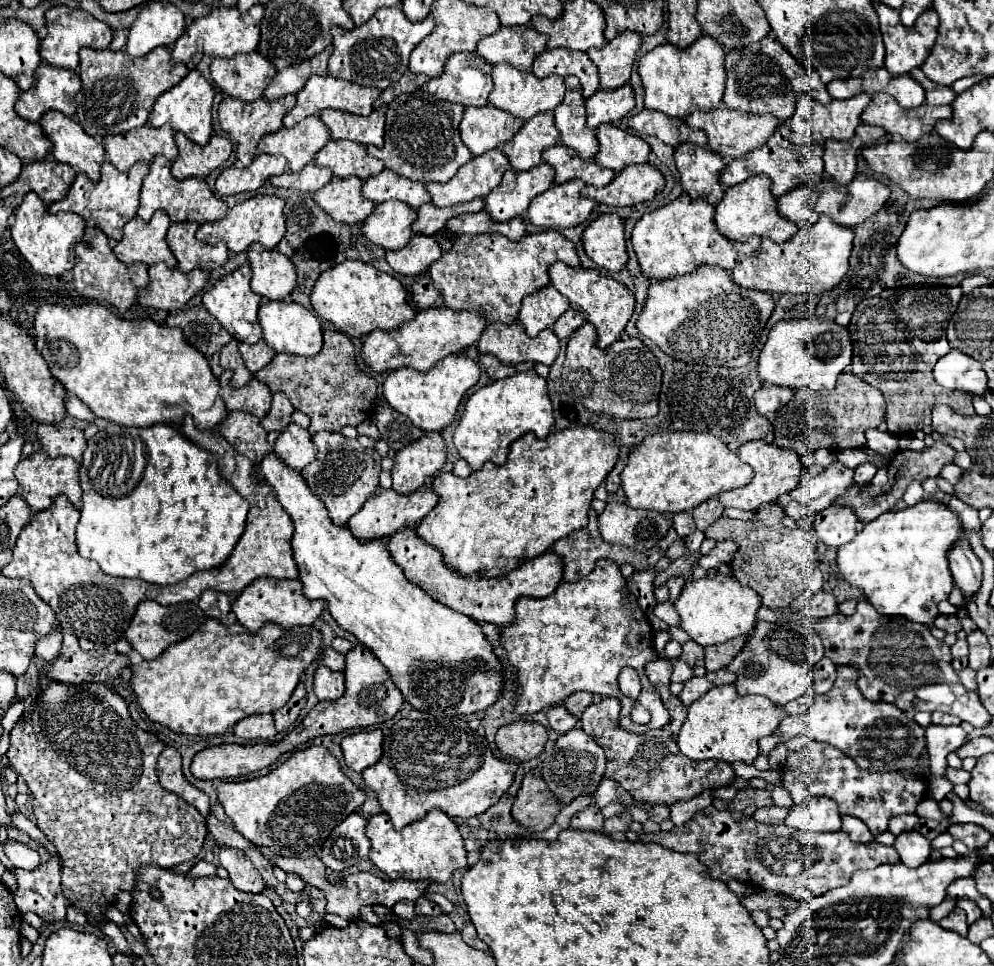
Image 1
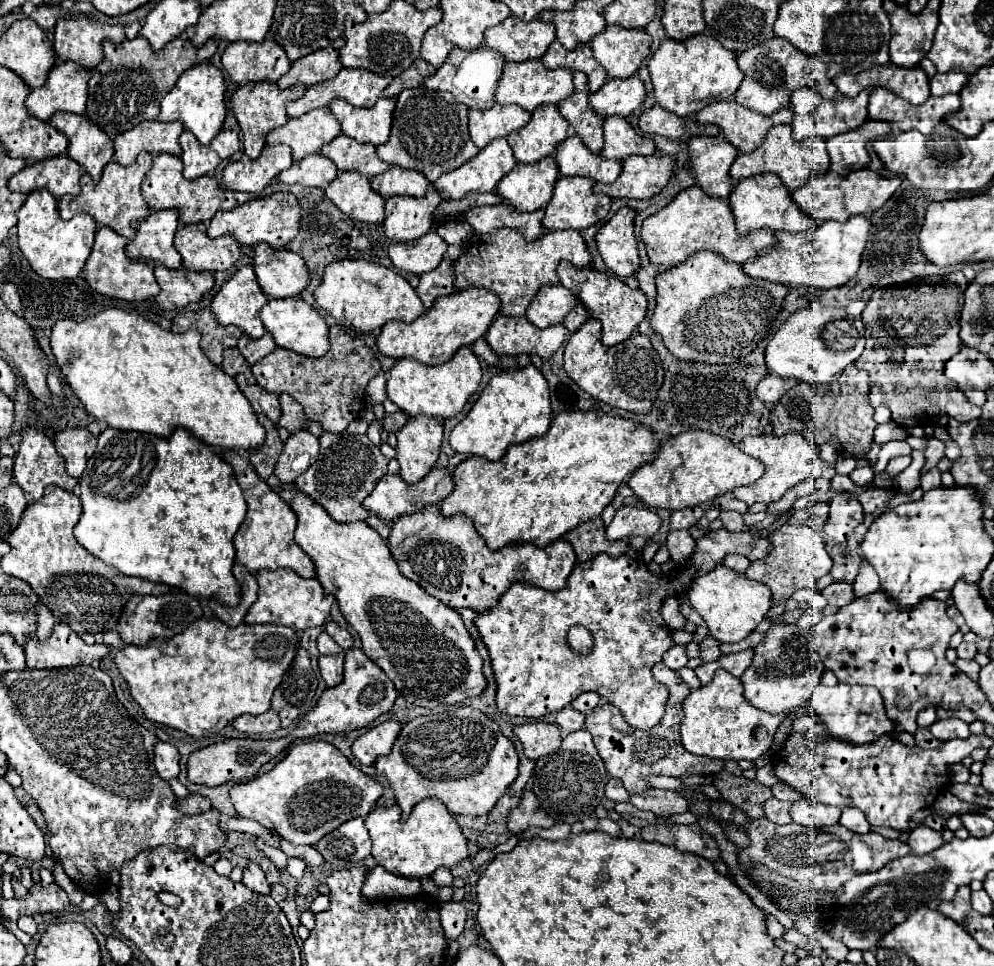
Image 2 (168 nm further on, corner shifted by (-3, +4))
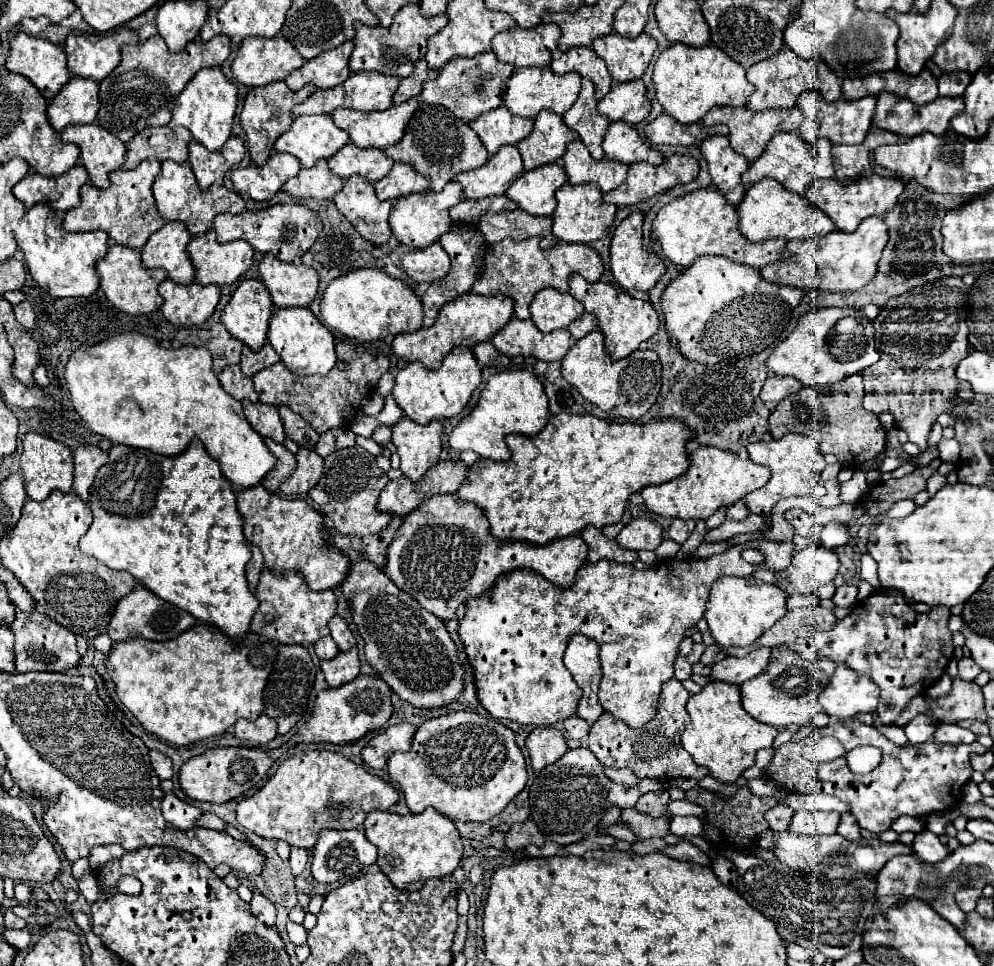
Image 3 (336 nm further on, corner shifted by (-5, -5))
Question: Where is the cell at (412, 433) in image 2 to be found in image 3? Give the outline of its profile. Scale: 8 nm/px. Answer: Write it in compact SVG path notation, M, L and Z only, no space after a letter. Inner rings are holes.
M401 417L393 425L393 445L401 457L401 471L407 479L421 479L427 469L439 461L441 453L441 433L439 421L419 425L409 417Z

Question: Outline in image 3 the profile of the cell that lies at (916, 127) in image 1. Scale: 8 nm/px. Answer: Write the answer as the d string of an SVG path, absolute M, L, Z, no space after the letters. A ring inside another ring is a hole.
M883 91L877 99L873 123L875 127L897 133L901 137L913 137L913 135L919 135L919 131L931 131L933 135L943 135L949 127L951 117L957 115L959 111L963 111L963 97L937 97L933 103L915 105L909 99L901 99L899 95Z

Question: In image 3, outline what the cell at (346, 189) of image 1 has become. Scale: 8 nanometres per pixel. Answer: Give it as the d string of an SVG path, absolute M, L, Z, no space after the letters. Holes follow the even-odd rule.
M351 175L349 179L345 179L343 189L335 195L333 201L335 201L337 209L351 221L351 225L353 225L367 241L371 241L373 245L385 245L385 243L389 241L389 237L391 237L391 227L389 227L387 217L389 217L389 211L391 211L391 207L393 207L393 201L391 201L391 199L389 199L389 201L379 201L377 195L375 195L373 185L371 185L367 179L363 179L361 175Z

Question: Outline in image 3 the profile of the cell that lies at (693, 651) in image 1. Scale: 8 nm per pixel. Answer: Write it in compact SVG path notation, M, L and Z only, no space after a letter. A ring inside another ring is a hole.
M709 645L709 647L705 649L705 653L701 655L701 663L713 667L713 665L715 665L719 659L723 659L723 657L725 657L725 653L723 653L717 645Z

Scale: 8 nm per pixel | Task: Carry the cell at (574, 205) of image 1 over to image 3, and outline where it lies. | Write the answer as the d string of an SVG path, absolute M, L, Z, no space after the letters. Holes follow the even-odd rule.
M565 183L557 189L557 209L553 213L553 235L563 243L591 243L597 239L605 239L613 227L617 207L603 203L603 195L599 185L571 185Z

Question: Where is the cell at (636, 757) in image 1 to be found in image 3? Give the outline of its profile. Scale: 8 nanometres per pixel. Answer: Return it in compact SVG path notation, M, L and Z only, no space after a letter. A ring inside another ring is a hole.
M669 679L661 687L659 703L657 703L657 715L649 723L645 723L641 729L631 729L625 725L621 719L613 717L611 713L603 713L599 721L591 727L587 735L587 749L599 759L601 765L605 767L629 767L633 773L643 779L643 777L669 777L669 779L695 779L701 781L703 777L709 775L705 767L699 767L691 755L683 749L681 745L681 731L685 729L685 723L689 719L685 703L691 695L687 689L681 685L677 679Z

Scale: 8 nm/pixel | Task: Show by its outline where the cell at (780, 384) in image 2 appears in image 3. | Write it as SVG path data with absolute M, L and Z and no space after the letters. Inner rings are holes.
M771 375L765 379L763 389L761 389L761 399L765 403L779 403L791 393L797 393L801 389L801 383L795 377L781 377L781 375Z

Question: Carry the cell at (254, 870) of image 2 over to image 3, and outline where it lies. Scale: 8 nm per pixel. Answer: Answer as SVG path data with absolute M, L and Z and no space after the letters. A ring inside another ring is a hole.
M255 893L253 895L253 901L251 901L251 913L261 921L265 923L267 927L273 927L275 925L275 905L261 893Z

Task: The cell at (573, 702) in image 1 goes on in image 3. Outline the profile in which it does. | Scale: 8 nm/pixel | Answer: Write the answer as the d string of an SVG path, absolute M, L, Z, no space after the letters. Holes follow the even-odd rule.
M581 635L571 637L571 645L565 651L565 667L573 673L576 683L583 689L577 715L581 719L587 719L589 725L593 725L603 715L603 707L599 705L598 699L601 666L597 653L597 643Z

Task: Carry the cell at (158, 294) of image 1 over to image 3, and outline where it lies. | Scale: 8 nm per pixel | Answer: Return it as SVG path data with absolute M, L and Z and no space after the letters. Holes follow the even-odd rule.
M169 279L159 285L159 295L163 297L161 313L169 323L177 327L193 327L205 323L221 299L217 285L177 285Z

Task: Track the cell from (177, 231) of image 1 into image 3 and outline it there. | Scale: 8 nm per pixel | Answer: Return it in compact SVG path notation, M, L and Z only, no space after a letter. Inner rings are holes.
M215 229L193 237L187 247L197 267L195 281L201 285L233 285L253 263L253 247L245 241L219 243Z

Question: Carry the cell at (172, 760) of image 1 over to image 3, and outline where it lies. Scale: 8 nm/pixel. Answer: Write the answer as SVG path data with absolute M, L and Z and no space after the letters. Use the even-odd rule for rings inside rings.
M149 751L149 757L151 757L151 767L155 769L157 777L159 777L159 779L171 779L171 775L173 775L171 759L165 757L165 755L159 753L159 751Z

